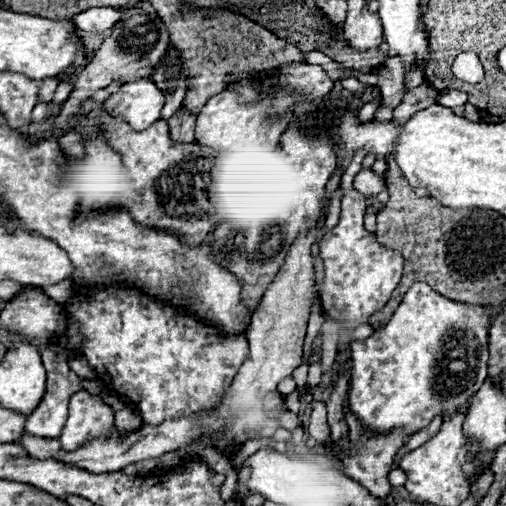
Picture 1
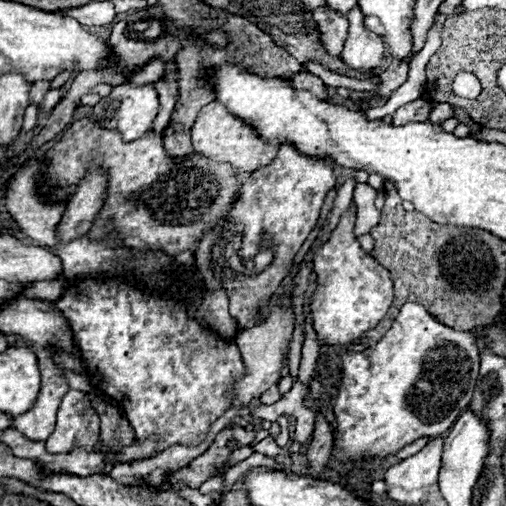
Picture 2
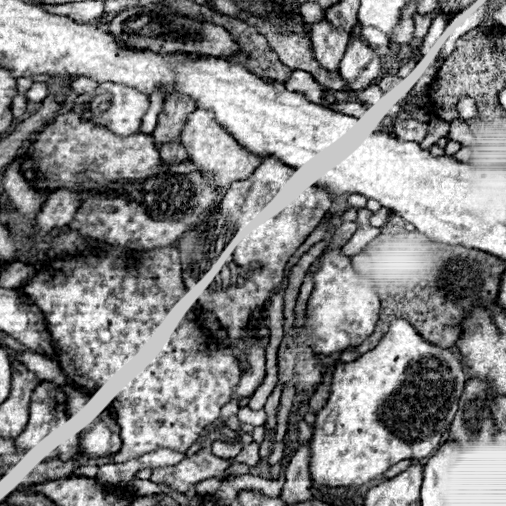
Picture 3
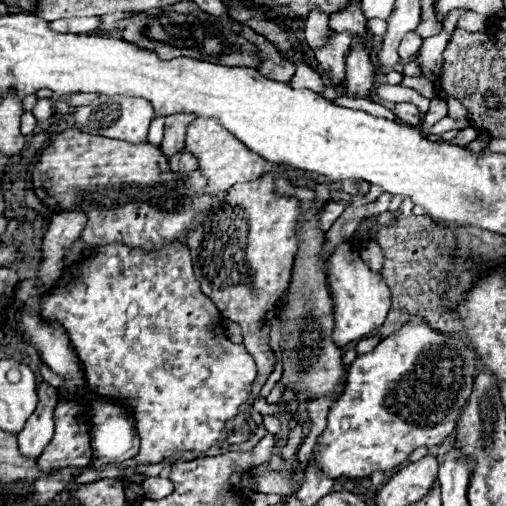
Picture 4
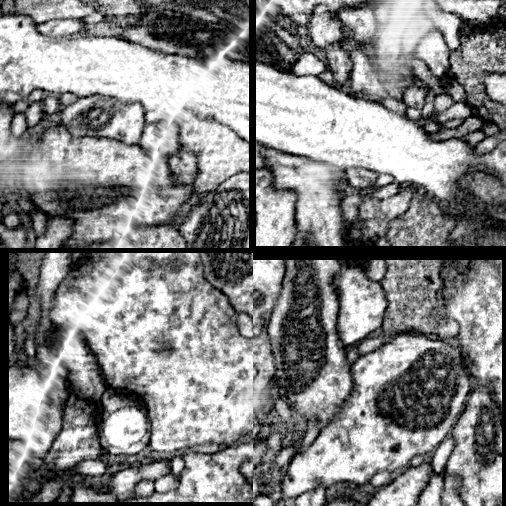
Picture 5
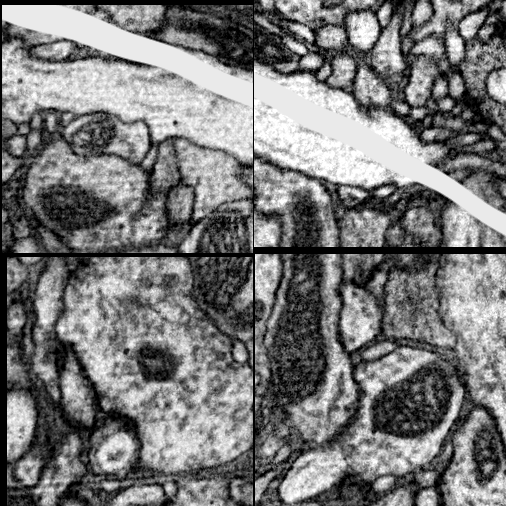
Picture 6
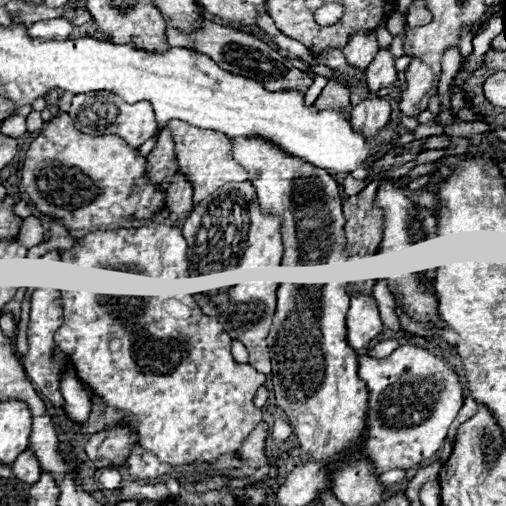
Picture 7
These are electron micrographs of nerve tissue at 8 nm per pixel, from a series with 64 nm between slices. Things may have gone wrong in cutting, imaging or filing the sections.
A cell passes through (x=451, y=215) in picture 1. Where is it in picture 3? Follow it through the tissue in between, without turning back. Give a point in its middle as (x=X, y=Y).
(x=434, y=286)

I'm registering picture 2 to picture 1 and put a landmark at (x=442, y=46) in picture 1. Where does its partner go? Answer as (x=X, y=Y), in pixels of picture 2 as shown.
(x=442, y=61)

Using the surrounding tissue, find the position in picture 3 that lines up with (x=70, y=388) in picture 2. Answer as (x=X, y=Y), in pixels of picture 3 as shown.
(x=42, y=379)

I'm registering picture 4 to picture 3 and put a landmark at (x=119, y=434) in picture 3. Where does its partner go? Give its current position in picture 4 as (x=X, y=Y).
(x=135, y=433)

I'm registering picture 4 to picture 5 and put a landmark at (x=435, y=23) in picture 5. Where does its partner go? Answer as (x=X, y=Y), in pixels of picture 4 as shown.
(x=430, y=35)

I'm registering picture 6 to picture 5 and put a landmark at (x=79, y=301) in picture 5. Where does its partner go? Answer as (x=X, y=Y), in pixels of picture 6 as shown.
(x=76, y=309)

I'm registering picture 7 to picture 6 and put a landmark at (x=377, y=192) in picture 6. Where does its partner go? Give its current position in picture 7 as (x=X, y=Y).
(x=381, y=178)

